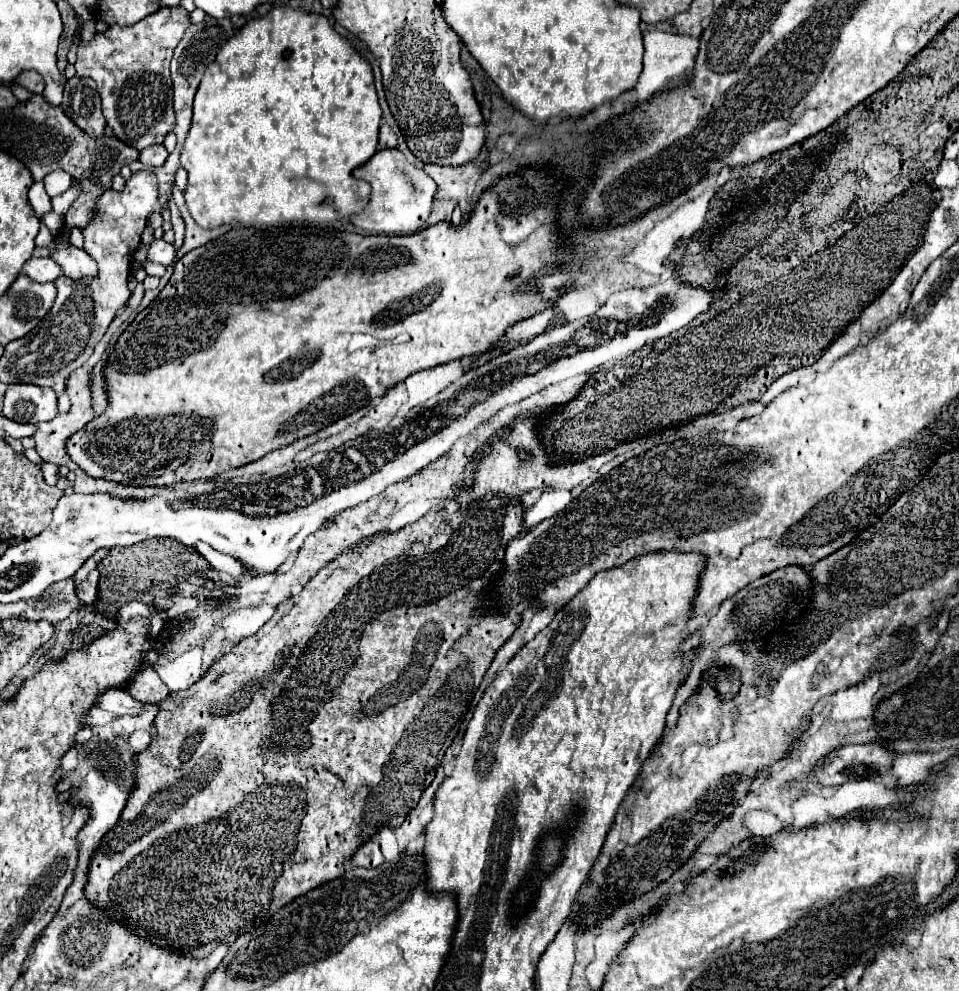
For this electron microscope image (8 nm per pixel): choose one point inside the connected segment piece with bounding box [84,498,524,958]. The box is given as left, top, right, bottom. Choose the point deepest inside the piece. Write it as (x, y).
(191, 864)

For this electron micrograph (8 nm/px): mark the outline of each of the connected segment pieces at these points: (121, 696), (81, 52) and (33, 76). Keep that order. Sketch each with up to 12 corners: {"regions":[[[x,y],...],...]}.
{"regions":[[[108,686],[96,706],[112,714],[136,714],[142,708],[126,690]],[[182,6],[78,46],[108,126],[136,150],[174,126]],[[24,70],[16,76],[16,84],[42,94],[44,80],[34,70]]]}

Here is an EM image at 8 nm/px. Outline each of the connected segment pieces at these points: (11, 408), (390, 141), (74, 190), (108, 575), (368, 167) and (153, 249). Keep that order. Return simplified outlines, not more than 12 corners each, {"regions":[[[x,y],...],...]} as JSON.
{"regions":[[[10,384],[2,414],[38,424],[56,416],[56,392]],[[388,124],[380,128],[378,148],[396,148],[396,134]],[[72,182],[68,192],[52,200],[54,212],[64,216],[76,202],[82,188]],[[170,538],[112,548],[98,562],[96,604],[78,612],[114,620],[128,600],[170,578],[208,598],[212,566]],[[378,150],[356,178],[372,184],[352,224],[368,234],[424,230],[436,182],[400,150]],[[162,238],[148,248],[148,260],[164,266],[174,262],[174,246]]]}

